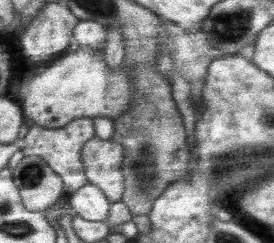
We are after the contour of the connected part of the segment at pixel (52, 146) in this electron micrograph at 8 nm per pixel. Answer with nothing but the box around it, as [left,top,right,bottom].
[22,117,95,197]

